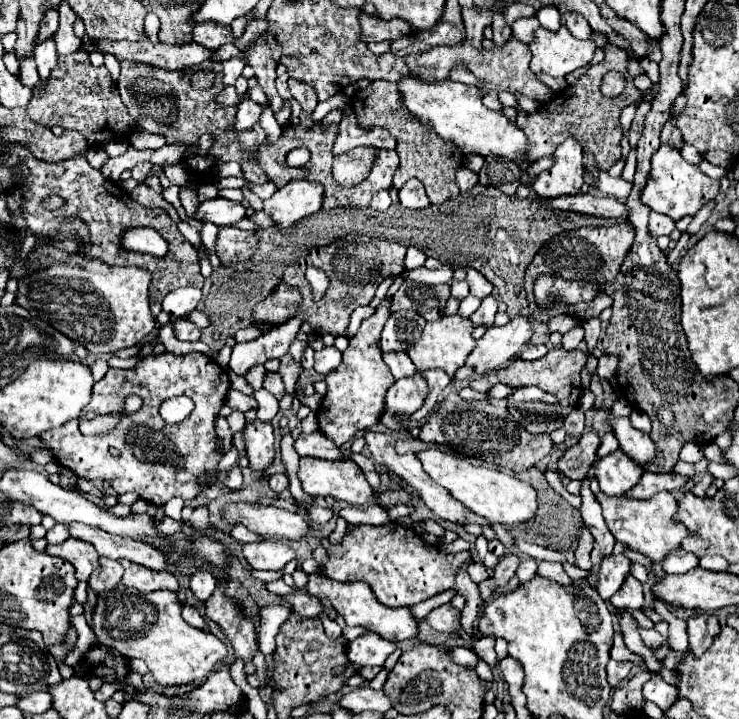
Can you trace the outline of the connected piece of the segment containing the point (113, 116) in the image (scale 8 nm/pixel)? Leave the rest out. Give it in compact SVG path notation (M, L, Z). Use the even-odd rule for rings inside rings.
M85 50L59 56L59 62L43 90L33 92L33 98L27 104L27 114L33 122L47 128L63 126L67 130L79 130L91 140L91 148L101 148L113 140L125 140L125 136L137 128L137 122L127 116L127 108L121 102L117 86L111 82L109 70L105 66L95 68L89 62L89 52Z

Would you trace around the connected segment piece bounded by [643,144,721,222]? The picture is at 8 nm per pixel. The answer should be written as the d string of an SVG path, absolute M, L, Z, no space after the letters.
M661 144L661 148L655 152L651 162L651 178L647 186L643 188L643 202L659 214L665 214L673 218L675 222L683 216L695 216L697 210L711 198L719 194L721 182L705 176L697 166L685 162L677 148L669 144Z

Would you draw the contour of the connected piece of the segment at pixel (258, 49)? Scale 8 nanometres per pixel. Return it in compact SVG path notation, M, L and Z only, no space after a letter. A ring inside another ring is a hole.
M255 40L255 50L247 50L247 54L249 54L247 62L253 66L255 78L257 78L259 86L263 88L263 92L267 94L273 112L279 112L283 108L285 100L277 94L277 88L275 88L277 62L271 58L271 52L267 50L267 46L263 46L263 42L257 42L257 40Z

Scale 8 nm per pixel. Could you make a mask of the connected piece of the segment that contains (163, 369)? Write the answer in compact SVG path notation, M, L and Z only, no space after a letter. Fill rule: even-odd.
M149 354L131 370L109 368L107 374L93 386L91 402L83 408L81 420L91 420L107 412L121 412L129 394L143 398L143 406L133 414L125 414L111 434L83 436L79 432L79 420L71 420L47 434L41 434L41 440L53 450L59 464L71 468L79 478L109 480L117 494L135 492L155 506L163 506L173 496L193 500L203 490L199 476L215 474L219 460L223 458L215 432L215 416L219 414L227 392L227 372L205 354ZM183 394L195 402L193 412L179 424L167 424L159 416L159 406L167 398Z

